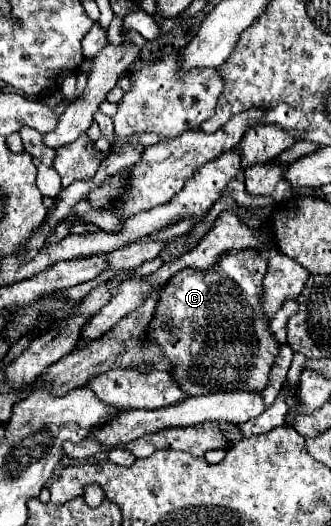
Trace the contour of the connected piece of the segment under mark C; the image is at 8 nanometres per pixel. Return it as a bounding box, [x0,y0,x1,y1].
[149,249,279,395]

